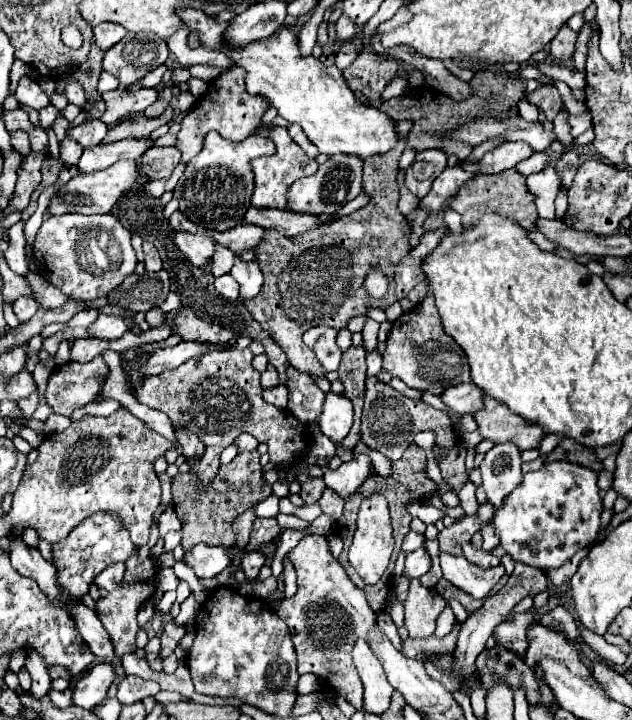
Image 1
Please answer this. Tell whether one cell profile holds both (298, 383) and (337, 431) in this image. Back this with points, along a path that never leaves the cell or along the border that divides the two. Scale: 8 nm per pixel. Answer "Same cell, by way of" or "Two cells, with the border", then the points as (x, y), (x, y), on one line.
Two cells, with the border (316, 422), (323, 410), (325, 395)

